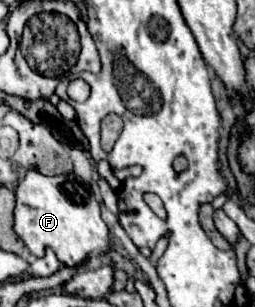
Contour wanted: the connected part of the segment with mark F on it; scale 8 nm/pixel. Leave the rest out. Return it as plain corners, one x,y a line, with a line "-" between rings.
28,172
16,188
16,234
24,240
34,256
42,256
46,248
52,248
58,260
68,266
82,266
92,256
102,256
110,250
108,226
100,216
100,204
94,198
92,188
80,178
68,176
42,176
40,172

